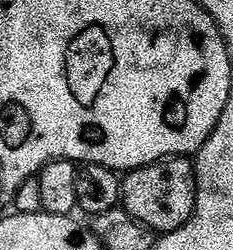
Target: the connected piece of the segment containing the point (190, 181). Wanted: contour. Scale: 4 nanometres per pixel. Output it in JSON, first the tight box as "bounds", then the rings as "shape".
{"bounds":[121,156,197,234],"shape":[[[174,156],[132,169],[121,186],[121,204],[144,228],[155,234],[179,230],[190,220],[197,201],[197,170],[192,159]]]}

